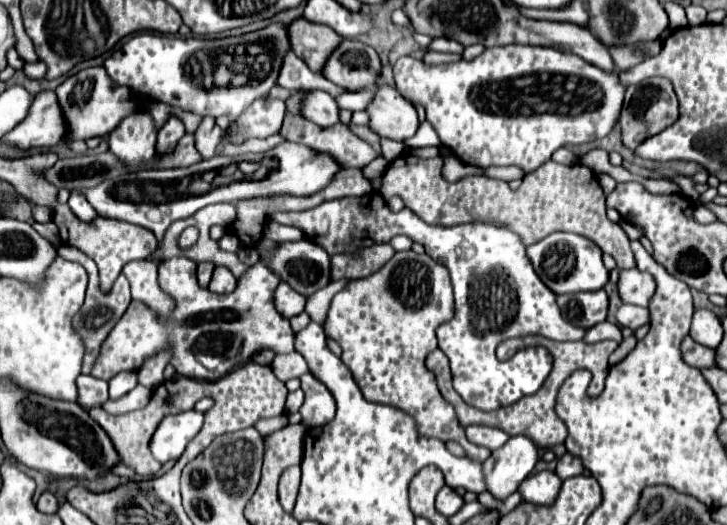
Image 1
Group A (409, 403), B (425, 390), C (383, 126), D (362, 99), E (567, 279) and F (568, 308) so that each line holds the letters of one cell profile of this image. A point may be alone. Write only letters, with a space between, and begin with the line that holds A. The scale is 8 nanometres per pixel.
A B
C
D
E
F

